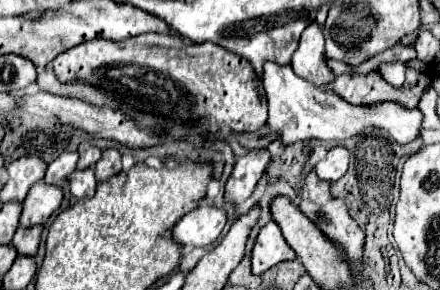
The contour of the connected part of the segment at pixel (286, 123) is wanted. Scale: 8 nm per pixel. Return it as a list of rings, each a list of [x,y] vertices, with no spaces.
[[[264,65],[264,89],[268,97],[268,129],[278,135],[282,145],[292,145],[296,141],[324,139],[324,141],[344,141],[350,137],[364,135],[366,129],[384,129],[396,143],[410,143],[420,137],[422,131],[422,111],[418,107],[410,109],[402,103],[386,101],[380,105],[352,105],[328,89],[312,89],[308,81],[300,81],[292,73],[290,65]]]

